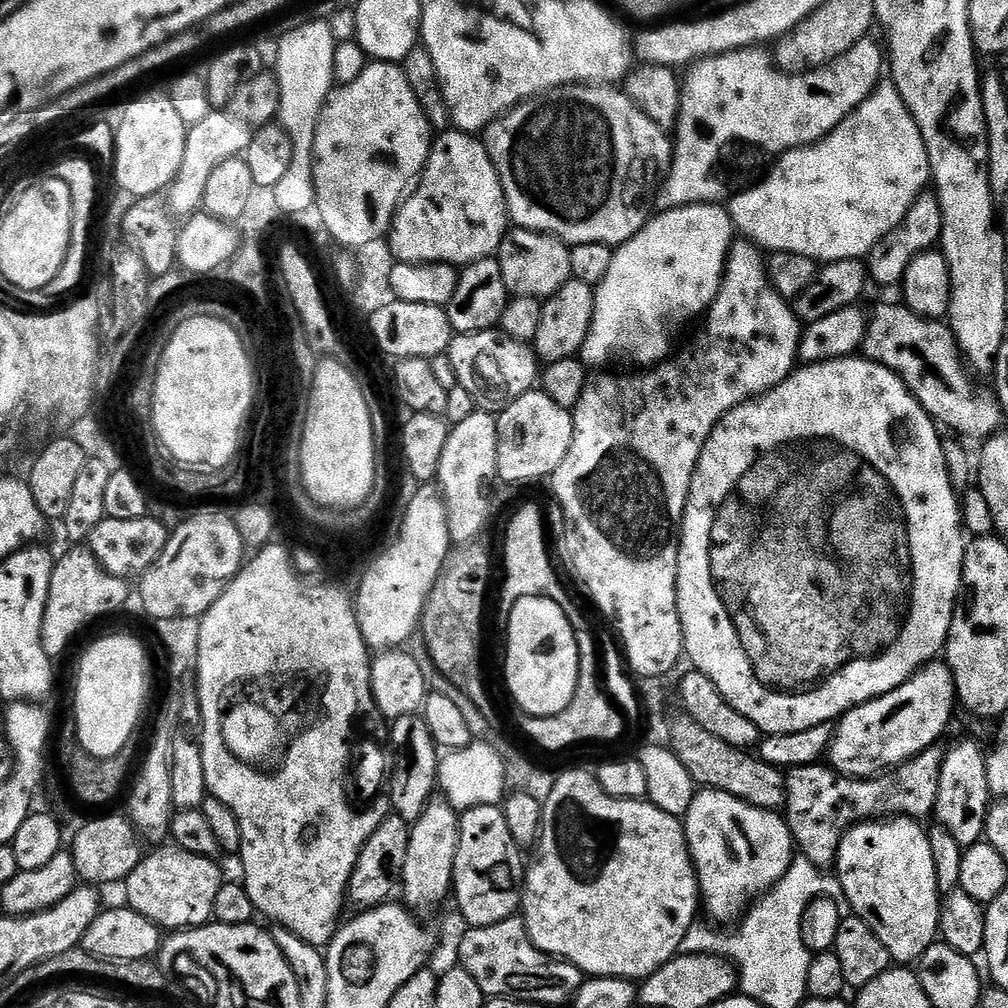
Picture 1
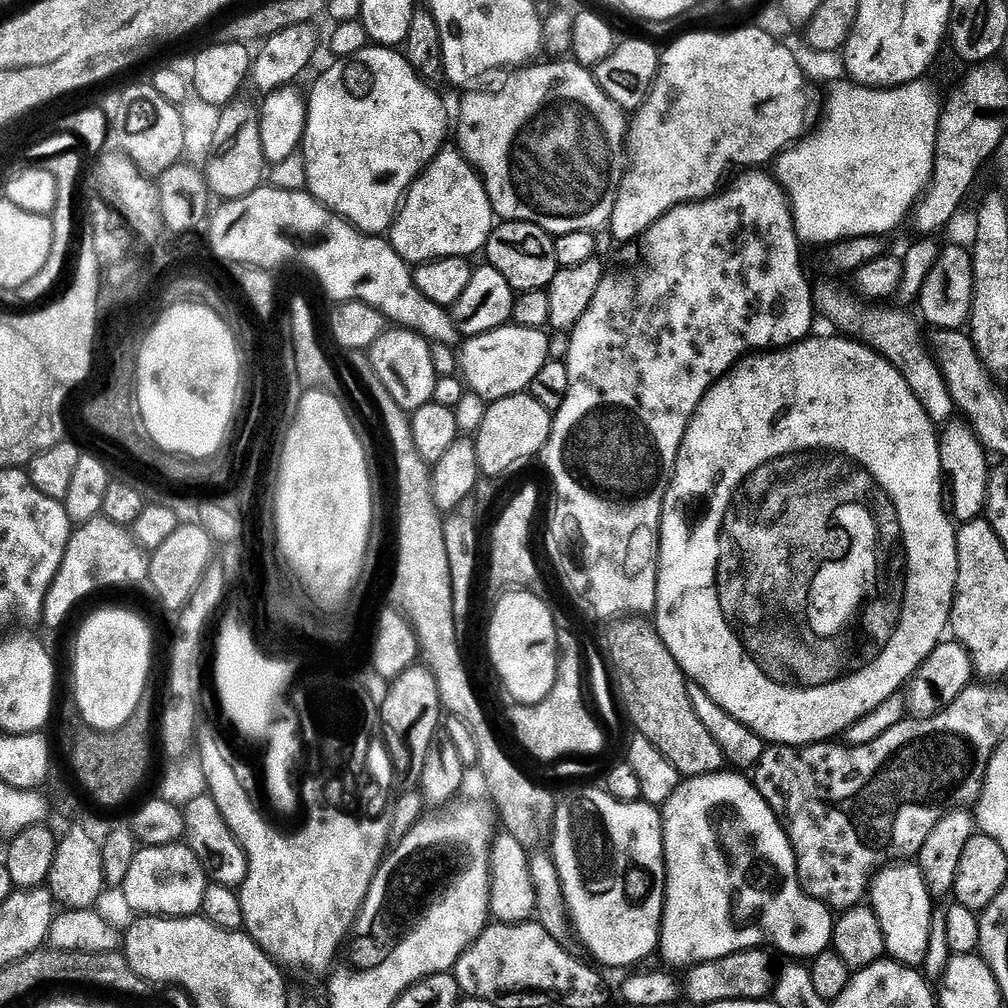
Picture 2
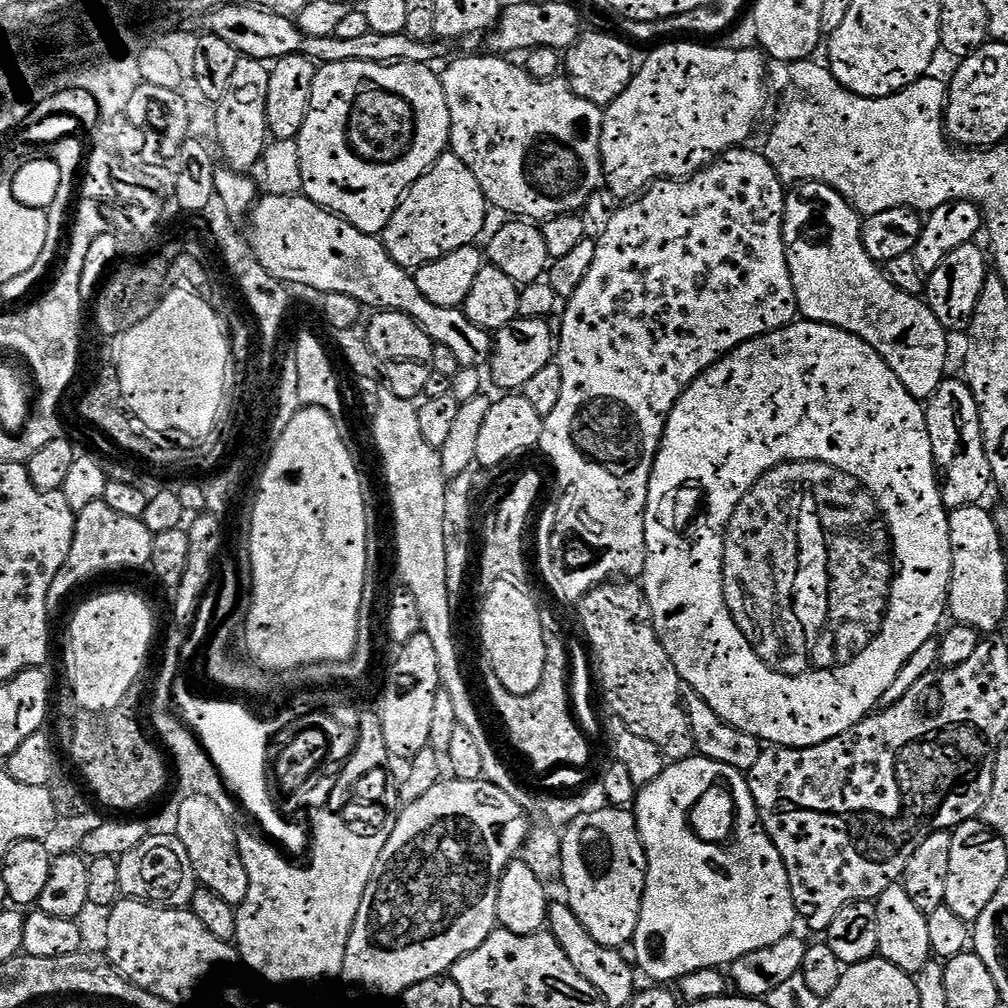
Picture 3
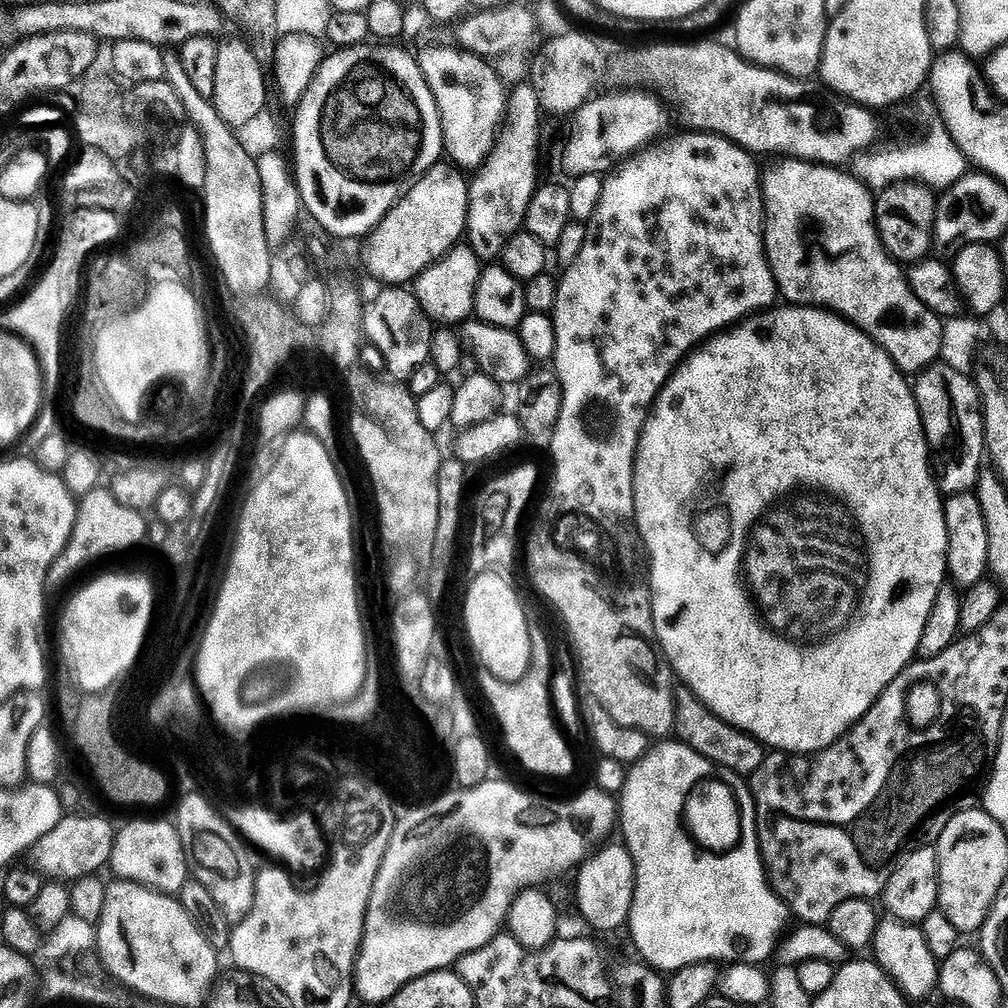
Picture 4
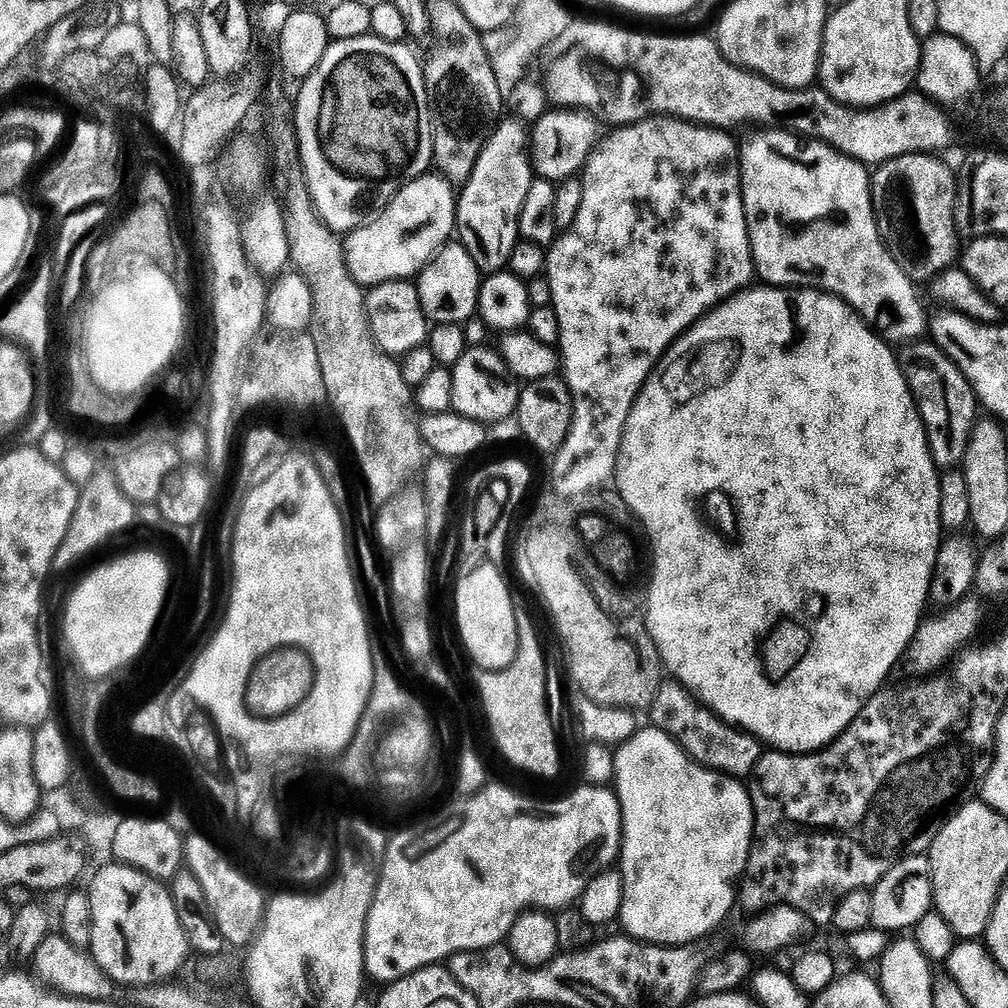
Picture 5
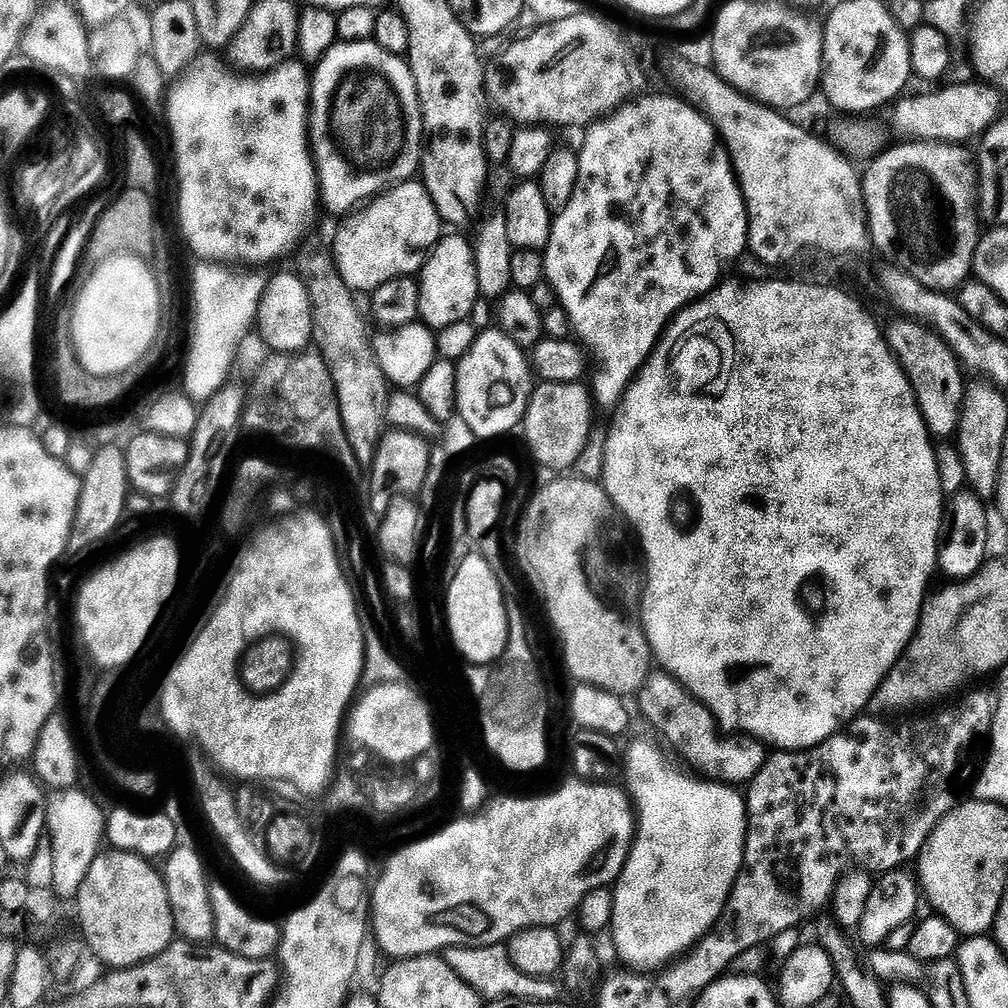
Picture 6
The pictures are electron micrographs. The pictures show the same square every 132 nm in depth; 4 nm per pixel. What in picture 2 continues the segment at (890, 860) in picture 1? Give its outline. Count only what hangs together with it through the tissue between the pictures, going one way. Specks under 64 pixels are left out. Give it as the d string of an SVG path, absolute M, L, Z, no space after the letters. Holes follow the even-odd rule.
M892 862L881 867L870 880L870 906L878 922L882 922L887 955L908 968L919 969L930 946L930 918L934 907L934 897L928 891L919 863Z

